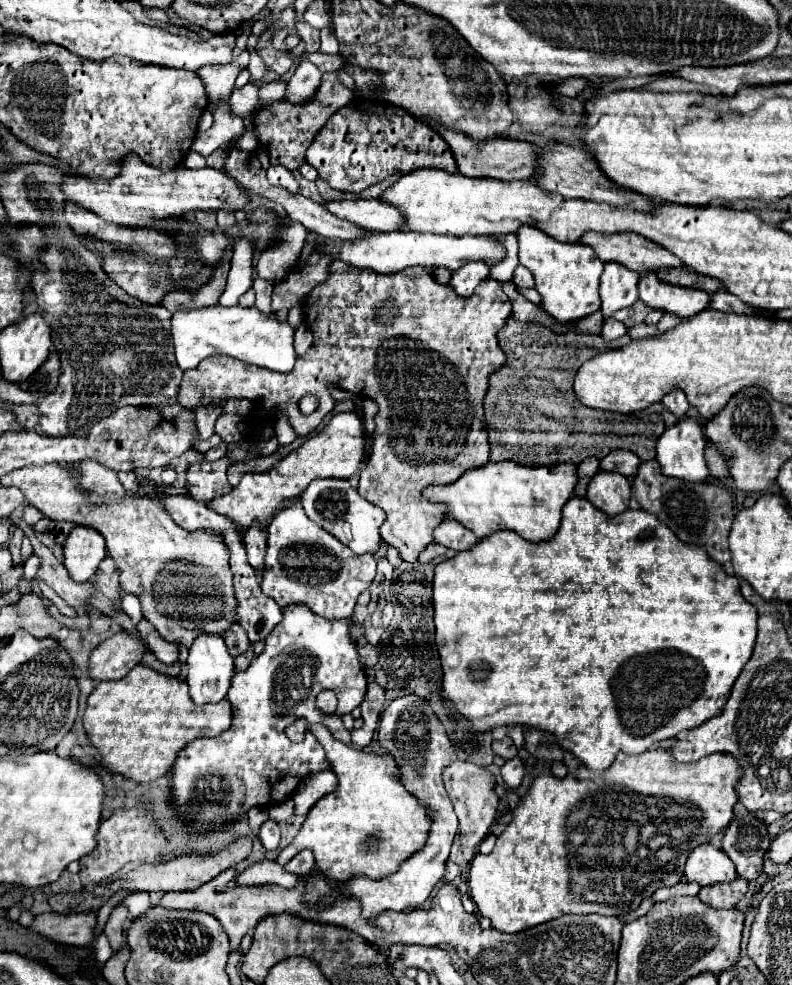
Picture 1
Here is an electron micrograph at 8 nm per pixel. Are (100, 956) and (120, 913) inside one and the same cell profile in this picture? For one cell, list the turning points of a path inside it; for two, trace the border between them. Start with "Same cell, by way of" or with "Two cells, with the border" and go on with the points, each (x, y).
Two cells, with the border (103, 933), (105, 933), (105, 936), (107, 936), (107, 938), (109, 939), (112, 948), (112, 955)

